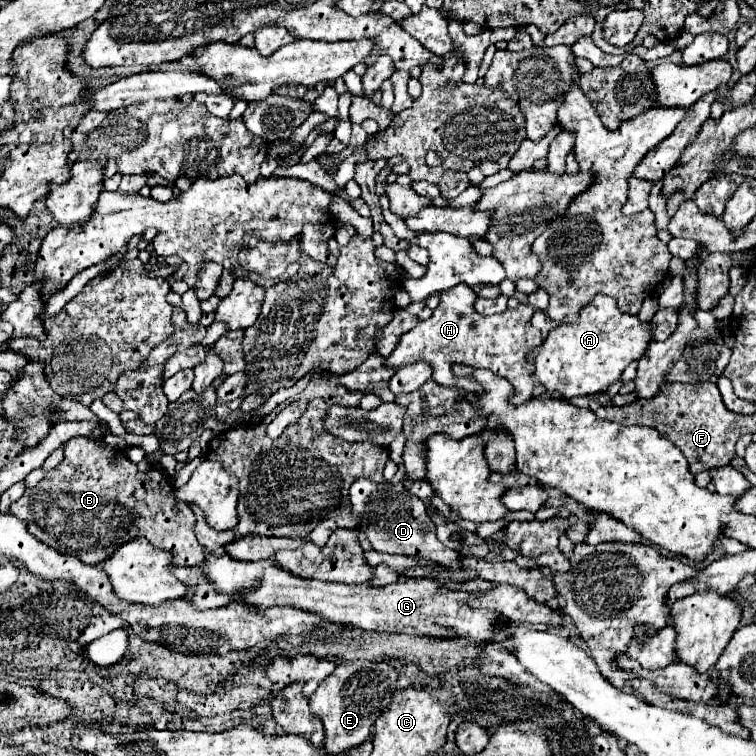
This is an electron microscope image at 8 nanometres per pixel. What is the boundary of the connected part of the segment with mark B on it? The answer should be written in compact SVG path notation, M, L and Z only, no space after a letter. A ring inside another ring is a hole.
M75 437L65 443L65 459L61 465L51 469L37 487L25 489L21 499L11 505L11 513L27 519L29 531L37 531L33 521L45 517L45 527L39 531L41 541L55 543L65 553L77 551L79 559L91 561L91 565L105 561L117 545L133 537L145 537L151 545L167 549L173 565L201 565L205 561L205 549L195 539L195 513L185 503L175 501L171 479L161 473L161 467L149 459L131 463L123 451L105 441ZM47 517L55 517L61 523L57 541L49 539L51 529ZM43 533L47 533L45 539ZM73 533L77 533L77 539Z

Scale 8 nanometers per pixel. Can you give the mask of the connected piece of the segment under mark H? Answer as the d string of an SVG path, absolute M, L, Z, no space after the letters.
M455 285L441 293L441 303L433 311L433 315L421 321L417 327L407 331L399 345L393 349L391 357L385 359L385 369L401 369L409 363L427 361L433 367L432 379L445 387L459 387L469 393L481 393L479 385L473 379L457 379L451 373L453 363L471 365L475 369L491 369L495 375L507 379L515 387L515 395L511 403L521 405L531 399L535 377L533 377L533 363L527 359L527 351L535 345L541 345L543 337L541 331L531 325L533 307L521 303L517 309L507 309L497 315L481 315L475 311L477 293L469 285Z

